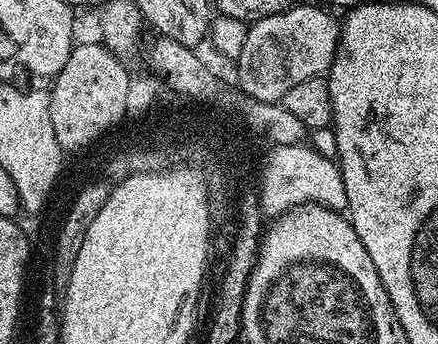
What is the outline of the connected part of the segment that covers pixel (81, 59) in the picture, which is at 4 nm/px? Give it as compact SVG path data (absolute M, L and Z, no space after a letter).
M98 40L84 41L72 48L65 67L53 78L50 86L51 104L55 131L64 145L81 145L95 138L99 130L115 121L123 110L124 94L133 78L127 74L122 60L110 53Z

